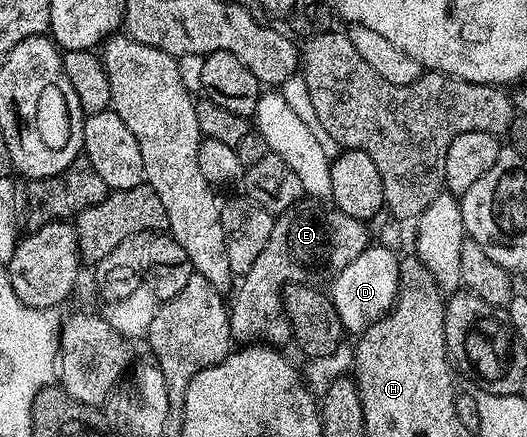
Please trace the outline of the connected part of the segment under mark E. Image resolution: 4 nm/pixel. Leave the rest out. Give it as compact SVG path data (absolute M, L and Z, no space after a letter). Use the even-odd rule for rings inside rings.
M302 197L298 203L291 205L286 211L280 212L273 220L273 228L271 229L271 237L267 237L267 245L263 245L263 253L259 253L259 258L255 261L255 265L251 265L251 269L247 269L245 275L240 276L239 282L236 284L235 290L231 295L231 302L228 304L229 309L229 324L231 325L231 333L233 334L234 340L241 345L268 345L270 347L275 347L278 349L284 348L284 343L287 345L293 343L293 330L289 324L288 319L283 317L283 308L281 306L281 293L287 283L304 283L310 277L308 275L313 275L317 271L317 266L320 263L325 263L325 267L330 273L336 273L342 271L344 267L349 264L355 257L359 257L359 253L364 251L366 247L370 246L371 239L369 239L369 231L364 222L359 219L352 219L346 215L342 215L340 211L333 209L330 210L328 206L325 208L326 204L324 202L318 201L312 197Z

